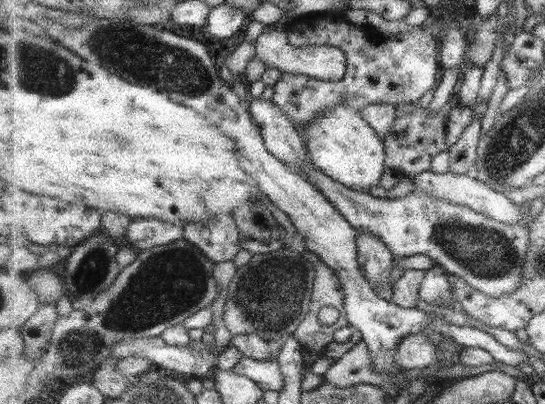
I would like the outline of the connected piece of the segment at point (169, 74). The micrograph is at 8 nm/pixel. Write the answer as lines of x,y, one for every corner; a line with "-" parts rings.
40,17
35,27
43,26
51,35
65,47
81,55
88,62
105,66
108,70
122,75
132,83
154,87
162,90
174,99
174,102
184,103
213,120
222,134
229,136
236,143
240,167
250,174
258,189
276,204
290,218
298,233
305,238
307,250
314,255
320,255
323,261
338,271
346,290
346,309
348,309
351,326
360,331
368,344
369,355
378,374
395,376
401,380
401,386
408,386
408,372
402,363
395,358
401,344
412,334
422,334
426,330
436,329
440,333
451,336
455,342
466,347
485,348
498,361
510,366
520,366
527,363
526,356
520,351
514,351
492,334
471,326
448,323
445,315
425,312
420,308
402,308
380,298
374,291
372,282
367,281
360,272
358,260
358,236
360,231
350,223
333,203
309,179
292,168
292,165
282,162
274,156
266,146
265,134
261,126
253,119
251,113
251,97
242,100
232,86
220,76
219,64
216,64
202,42
192,42
192,38
178,36
174,32
160,30
158,26
104,17
99,21
85,24
83,27
66,26
62,21

